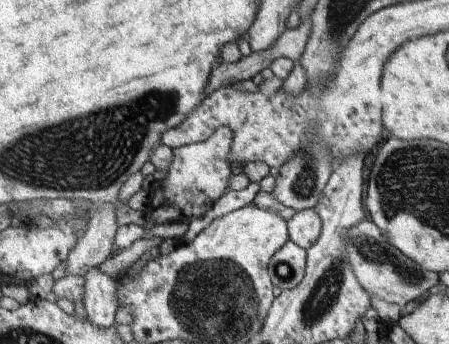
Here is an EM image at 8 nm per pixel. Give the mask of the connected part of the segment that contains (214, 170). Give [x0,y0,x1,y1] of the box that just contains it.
[144,125,235,232]

